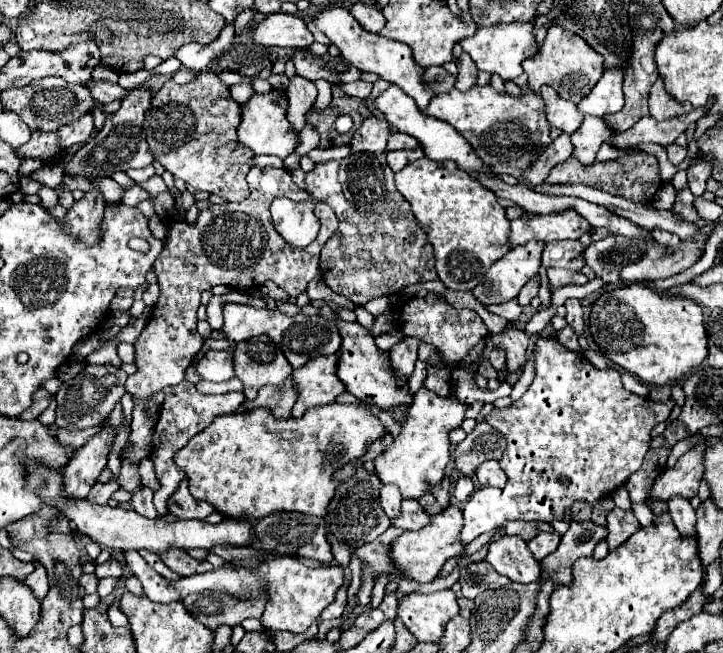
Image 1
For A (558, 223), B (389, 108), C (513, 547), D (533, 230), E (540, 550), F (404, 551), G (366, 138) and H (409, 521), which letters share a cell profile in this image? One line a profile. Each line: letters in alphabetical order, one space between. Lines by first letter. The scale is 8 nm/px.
A D
B
C
E
F
G
H

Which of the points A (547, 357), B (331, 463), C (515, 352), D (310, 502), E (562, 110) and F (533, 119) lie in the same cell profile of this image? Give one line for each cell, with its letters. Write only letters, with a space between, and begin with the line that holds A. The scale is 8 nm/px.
A
B D
C
E
F

